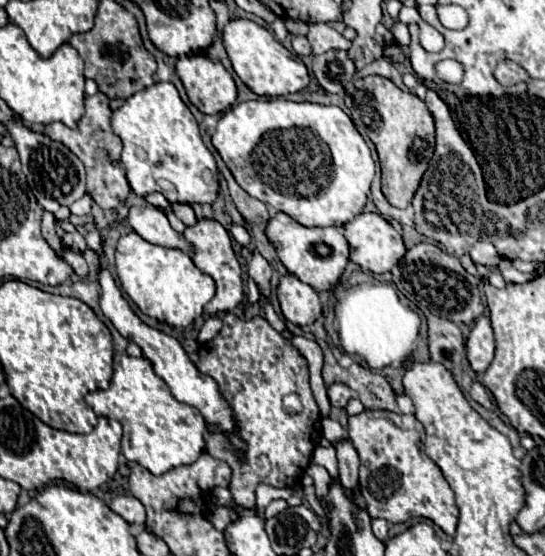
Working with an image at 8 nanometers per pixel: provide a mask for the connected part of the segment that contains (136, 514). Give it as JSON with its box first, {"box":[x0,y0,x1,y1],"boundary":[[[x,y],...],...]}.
{"box":[110,495,146,525],"boundary":[[[118,495],[110,501],[110,509],[114,513],[118,513],[122,519],[126,519],[130,525],[136,523],[136,525],[142,525],[144,519],[146,519],[146,511],[144,511],[144,505],[132,497],[132,495]]]}

